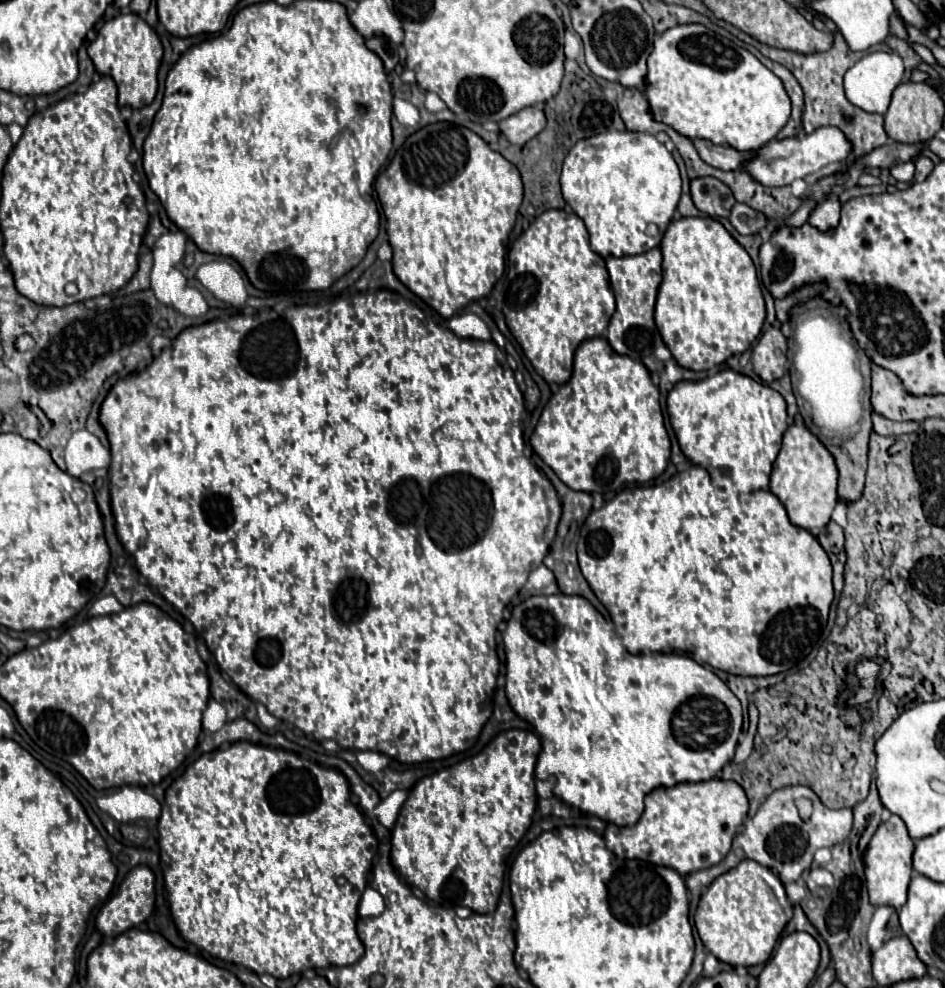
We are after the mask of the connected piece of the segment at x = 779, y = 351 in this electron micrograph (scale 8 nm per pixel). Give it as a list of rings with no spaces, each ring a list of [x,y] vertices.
[[[771,328],[759,336],[751,352],[751,364],[763,382],[773,382],[785,374],[787,349],[787,340],[779,328]]]

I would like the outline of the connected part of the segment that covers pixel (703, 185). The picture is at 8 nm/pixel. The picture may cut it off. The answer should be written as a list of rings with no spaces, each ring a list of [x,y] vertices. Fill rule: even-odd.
[[[717,178],[691,180],[691,198],[695,206],[711,218],[729,218],[735,198],[731,190]]]

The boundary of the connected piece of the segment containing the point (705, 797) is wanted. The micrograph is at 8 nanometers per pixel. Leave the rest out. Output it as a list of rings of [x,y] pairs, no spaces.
[[[733,780],[679,782],[671,788],[659,786],[645,796],[645,812],[633,826],[607,824],[605,842],[617,858],[637,858],[659,866],[671,866],[681,876],[703,870],[725,858],[731,840],[749,810],[745,790]]]

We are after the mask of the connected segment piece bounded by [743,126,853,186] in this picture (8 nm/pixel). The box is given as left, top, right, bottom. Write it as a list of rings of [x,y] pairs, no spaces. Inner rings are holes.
[[[823,126],[823,128],[815,130],[813,134],[805,136],[803,140],[787,138],[787,140],[773,140],[769,144],[765,144],[763,148],[759,148],[759,156],[755,160],[747,162],[747,166],[743,166],[743,170],[749,172],[763,186],[785,186],[797,178],[811,176],[813,172],[821,170],[827,164],[845,162],[851,152],[853,152],[853,142],[839,128]]]

